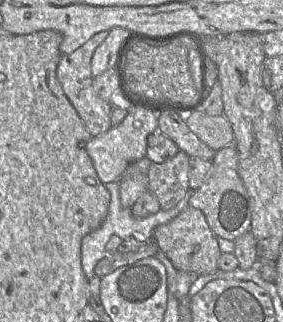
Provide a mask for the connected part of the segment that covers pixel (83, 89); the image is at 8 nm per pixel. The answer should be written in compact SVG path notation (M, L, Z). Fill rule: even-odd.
M101 31L92 36L85 44L68 55L62 55L57 67L57 78L63 92L69 99L90 135L97 136L108 131L111 126L111 111L113 109L109 101L101 99L93 87L91 72L91 59L96 48L106 39L109 31Z

